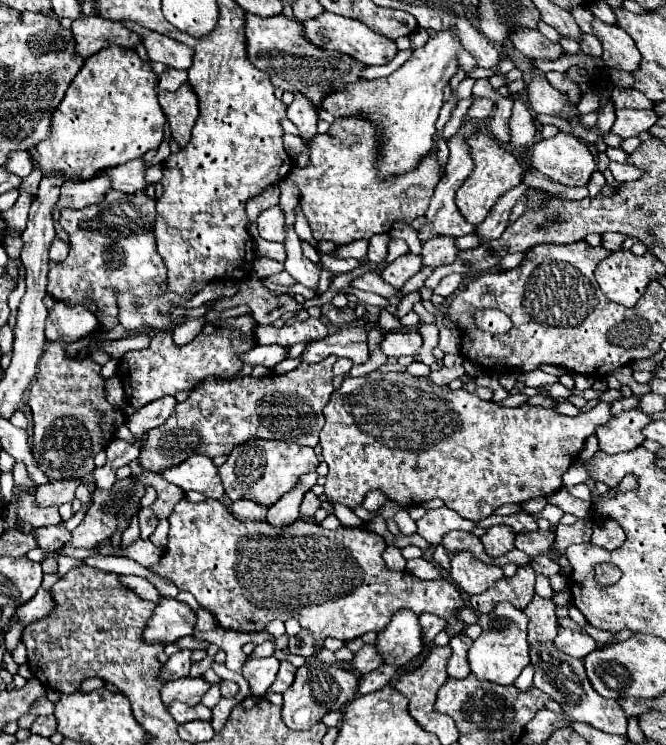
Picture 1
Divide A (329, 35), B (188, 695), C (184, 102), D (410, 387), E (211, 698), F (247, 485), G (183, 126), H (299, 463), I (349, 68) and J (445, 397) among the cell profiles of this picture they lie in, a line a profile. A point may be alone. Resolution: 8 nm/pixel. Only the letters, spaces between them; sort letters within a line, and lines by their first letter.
A
B
C G
D J
E
F H
I

